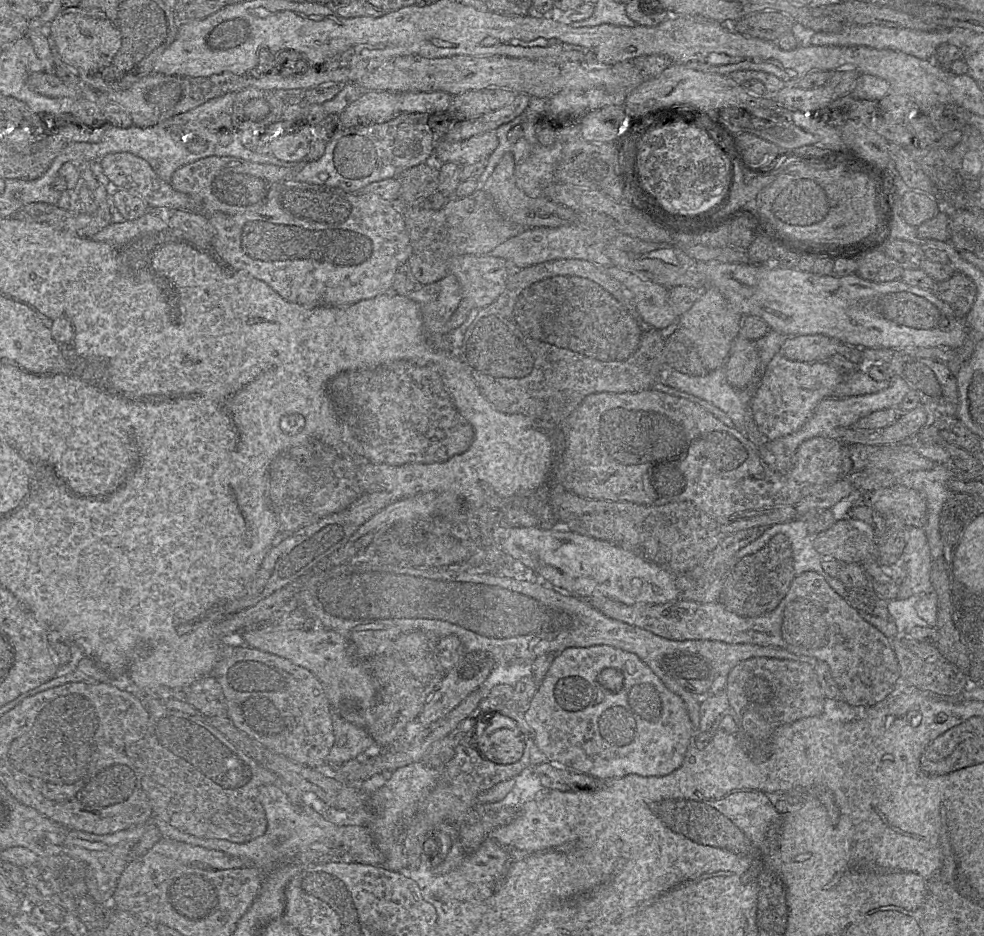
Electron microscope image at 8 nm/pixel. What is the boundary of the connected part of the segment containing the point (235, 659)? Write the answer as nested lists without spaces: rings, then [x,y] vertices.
[[[233,644],[225,647],[212,674],[222,688],[227,716],[239,730],[270,751],[294,762],[311,768],[324,765],[335,742],[331,706],[322,684],[309,670],[246,644]]]

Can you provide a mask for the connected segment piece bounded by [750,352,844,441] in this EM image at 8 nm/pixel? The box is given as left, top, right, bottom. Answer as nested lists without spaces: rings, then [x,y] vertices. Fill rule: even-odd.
[[[778,352],[767,364],[750,402],[758,430],[770,441],[798,431],[810,418],[818,403],[833,395],[843,376],[843,373],[826,361],[793,361]]]

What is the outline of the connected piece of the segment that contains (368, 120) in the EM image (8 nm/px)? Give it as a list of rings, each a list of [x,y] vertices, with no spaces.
[[[361,91],[360,97],[338,114],[337,129],[381,124],[399,113],[397,93]]]

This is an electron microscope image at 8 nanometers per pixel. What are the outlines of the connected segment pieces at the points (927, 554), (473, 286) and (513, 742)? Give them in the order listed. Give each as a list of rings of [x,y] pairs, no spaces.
[[[909,527],[908,540],[898,560],[903,562],[905,577],[898,585],[894,600],[905,600],[912,596],[923,596],[932,589],[932,556],[923,528]]]
[[[472,254],[451,257],[448,269],[460,283],[462,298],[472,300],[478,309],[500,296],[513,271],[502,258]]]
[[[475,712],[471,717],[475,723],[476,746],[485,758],[502,765],[513,764],[522,758],[526,748],[526,740],[514,720],[493,712],[484,715]]]

